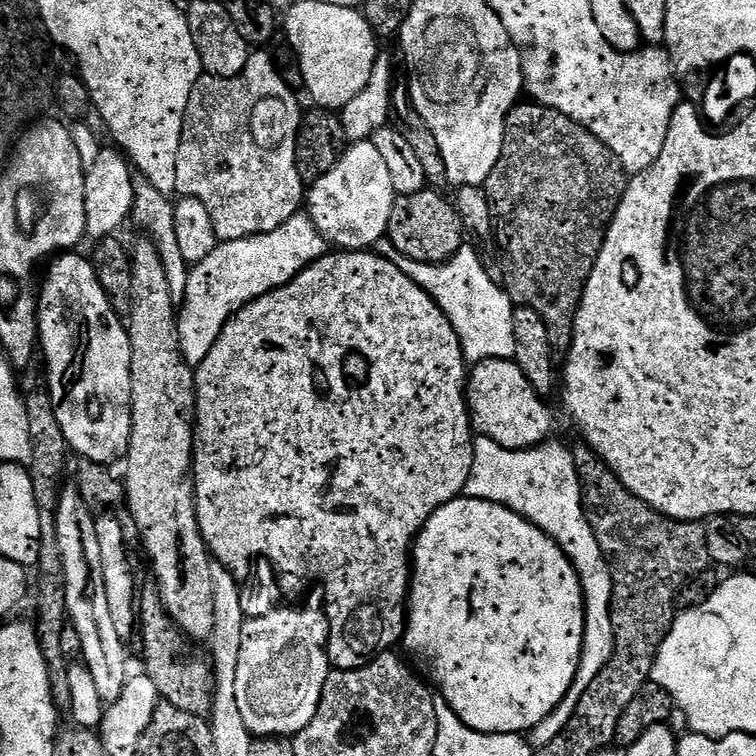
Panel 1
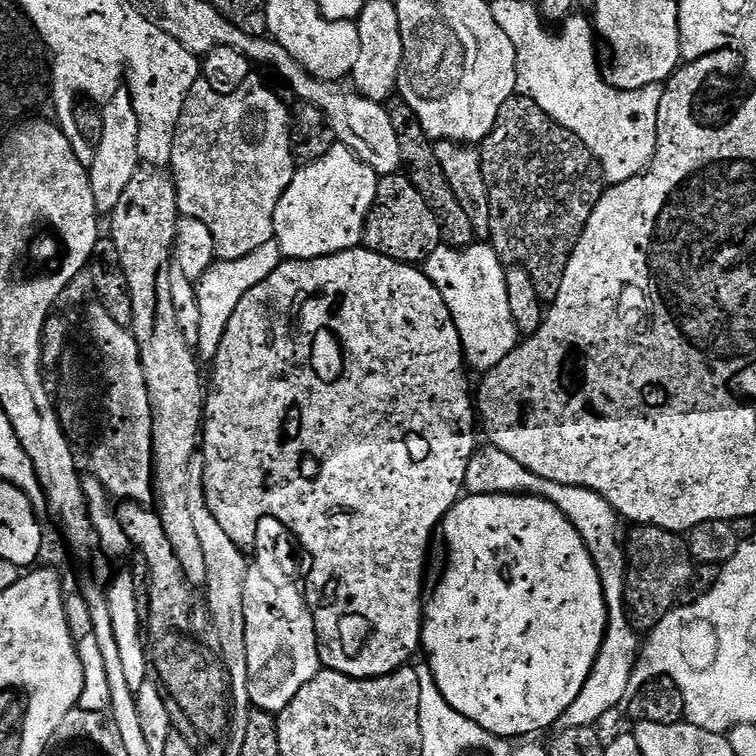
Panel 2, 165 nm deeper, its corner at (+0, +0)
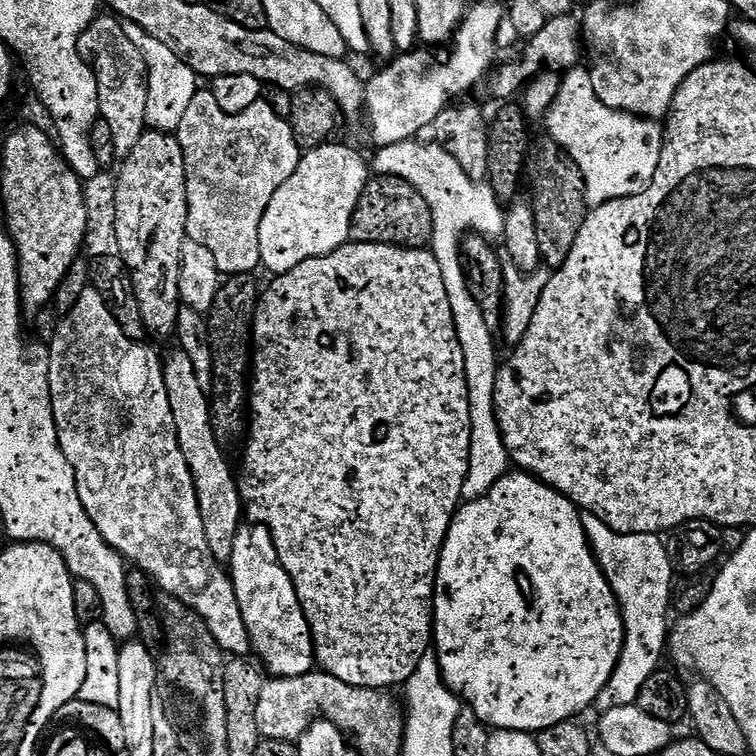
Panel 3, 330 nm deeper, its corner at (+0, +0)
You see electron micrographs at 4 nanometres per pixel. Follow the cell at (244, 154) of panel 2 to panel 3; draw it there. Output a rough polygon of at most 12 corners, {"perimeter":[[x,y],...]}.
{"perimeter":[[193,91],[182,146],[188,239],[228,276],[302,149],[261,98],[226,114]]}

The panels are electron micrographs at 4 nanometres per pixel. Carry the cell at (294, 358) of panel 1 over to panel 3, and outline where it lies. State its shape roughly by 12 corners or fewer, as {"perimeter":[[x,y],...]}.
{"perimeter":[[424,248],[252,319],[241,504],[315,663],[407,685],[470,458]]}

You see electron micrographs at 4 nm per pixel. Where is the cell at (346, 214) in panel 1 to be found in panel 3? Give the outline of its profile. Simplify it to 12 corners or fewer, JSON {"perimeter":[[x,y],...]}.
{"perimeter":[[307,149],[270,198],[260,263],[281,276],[349,243],[370,168]]}

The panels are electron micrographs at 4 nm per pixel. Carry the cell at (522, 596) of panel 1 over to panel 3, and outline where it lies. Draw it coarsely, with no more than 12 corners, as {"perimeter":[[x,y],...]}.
{"perimeter":[[523,470],[461,503],[432,593],[489,729],[591,709],[624,645],[580,509]]}

